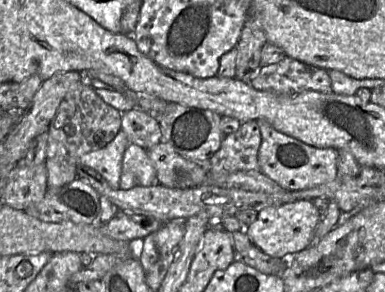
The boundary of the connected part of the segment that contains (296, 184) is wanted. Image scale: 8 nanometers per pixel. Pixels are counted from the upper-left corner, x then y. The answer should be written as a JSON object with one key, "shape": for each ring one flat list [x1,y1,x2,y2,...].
{"shape":[[265,119,256,120,261,132,258,152,259,171,286,191,299,191,326,184,338,177,338,150,316,148,296,138,277,131]]}

